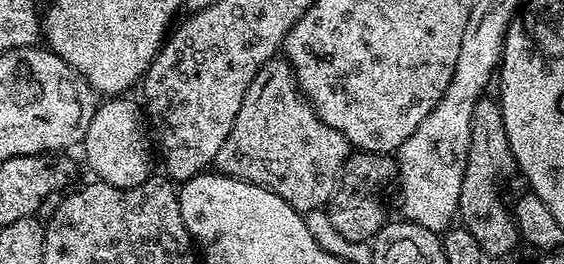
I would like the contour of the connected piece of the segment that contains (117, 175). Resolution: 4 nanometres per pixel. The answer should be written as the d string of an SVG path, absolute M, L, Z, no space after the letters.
M106 98L98 105L98 110L88 126L88 134L84 141L86 148L86 164L95 172L97 179L104 184L111 184L117 188L131 188L140 186L151 179L150 148L152 152L152 136L148 131L148 120L140 107L139 101L126 100L130 98Z

